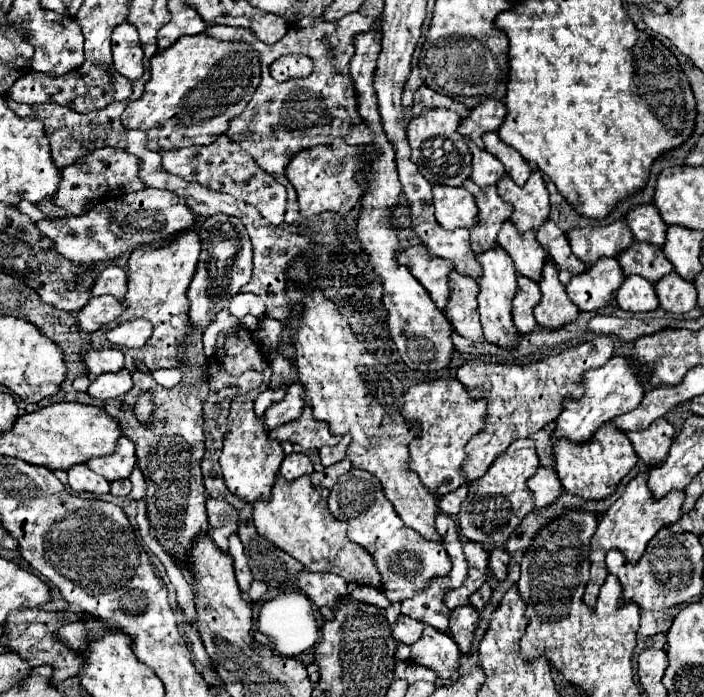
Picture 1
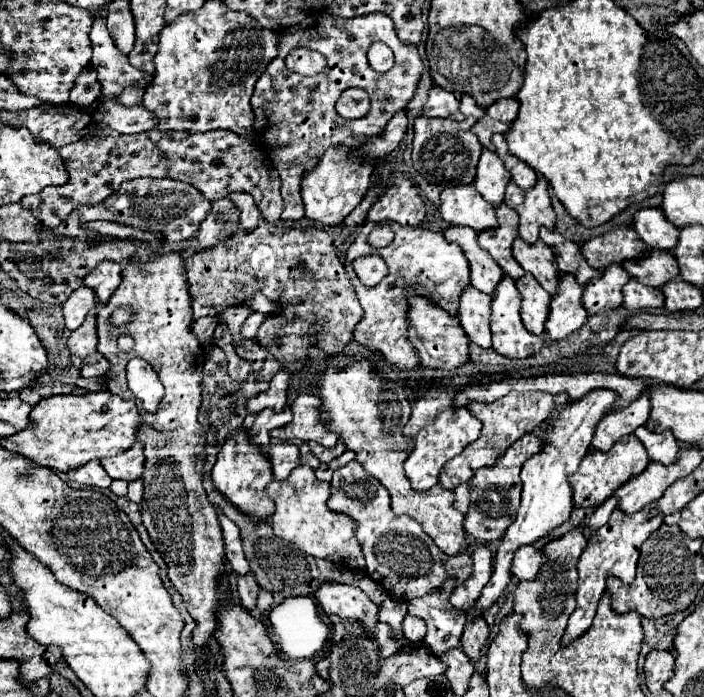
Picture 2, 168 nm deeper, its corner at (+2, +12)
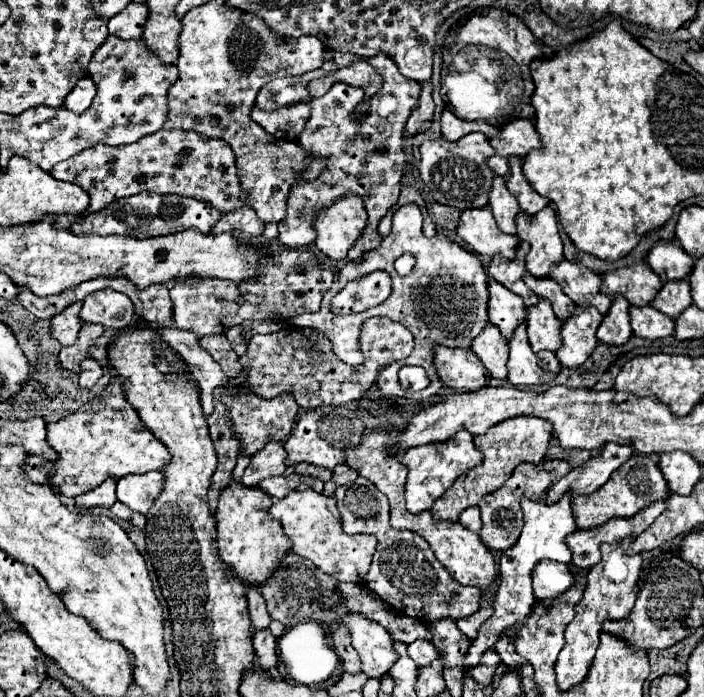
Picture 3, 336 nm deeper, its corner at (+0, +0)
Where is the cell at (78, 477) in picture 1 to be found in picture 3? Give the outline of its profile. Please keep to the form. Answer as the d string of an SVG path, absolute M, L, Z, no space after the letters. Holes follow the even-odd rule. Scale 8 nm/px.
M105 480L101 486L97 486L95 490L83 494L83 496L77 496L75 498L77 506L79 508L95 508L95 506L101 506L101 508L111 508L117 498L115 498L115 480Z

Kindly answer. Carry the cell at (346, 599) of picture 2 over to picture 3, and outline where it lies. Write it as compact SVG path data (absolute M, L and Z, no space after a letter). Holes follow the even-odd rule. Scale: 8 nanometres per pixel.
M361 614L345 616L343 624L351 630L353 648L361 656L363 672L369 678L381 680L399 658L399 652L393 648L393 640L387 630Z

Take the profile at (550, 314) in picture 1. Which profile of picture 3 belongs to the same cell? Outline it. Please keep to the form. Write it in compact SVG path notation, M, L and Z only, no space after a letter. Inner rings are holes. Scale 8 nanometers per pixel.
M575 308L575 314L563 322L563 346L555 352L559 362L567 368L579 368L595 350L597 338L595 332L603 316L597 308Z

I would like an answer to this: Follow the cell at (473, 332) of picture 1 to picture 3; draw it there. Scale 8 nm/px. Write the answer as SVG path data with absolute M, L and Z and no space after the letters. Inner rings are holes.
M487 324L485 330L481 332L481 336L477 336L473 340L471 350L479 356L479 360L485 364L485 368L489 370L489 374L493 378L499 378L499 380L507 378L509 346L493 324Z

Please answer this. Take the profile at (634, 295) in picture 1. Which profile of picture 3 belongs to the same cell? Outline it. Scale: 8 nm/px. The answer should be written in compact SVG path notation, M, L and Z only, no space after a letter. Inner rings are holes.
M631 306L631 326L633 334L645 340L661 340L675 332L675 322L657 312L653 306Z

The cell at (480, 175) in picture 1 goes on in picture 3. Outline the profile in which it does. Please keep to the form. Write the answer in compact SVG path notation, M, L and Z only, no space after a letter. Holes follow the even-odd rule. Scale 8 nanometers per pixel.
M495 176L493 190L489 198L489 208L497 220L497 226L503 234L515 234L515 216L521 212L517 198L507 190L505 180Z

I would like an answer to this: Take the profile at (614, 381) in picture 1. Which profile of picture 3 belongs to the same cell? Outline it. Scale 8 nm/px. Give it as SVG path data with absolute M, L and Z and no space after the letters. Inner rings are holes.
M563 496L557 504L547 506L543 500L541 502L533 502L529 498L521 498L521 508L523 508L523 516L525 516L525 526L521 532L519 542L505 550L499 562L499 590L495 596L495 612L493 616L481 626L477 638L473 640L467 656L465 656L465 670L471 670L475 666L479 666L479 660L483 656L483 652L491 650L495 646L495 642L509 630L509 628L519 628L523 624L523 620L529 616L529 612L533 610L533 604L537 602L535 594L533 594L533 582L531 582L531 572L535 568L537 562L541 560L555 560L561 564L569 564L571 560L571 552L565 544L565 536L575 532L575 520L573 520L573 512L571 512L571 496Z

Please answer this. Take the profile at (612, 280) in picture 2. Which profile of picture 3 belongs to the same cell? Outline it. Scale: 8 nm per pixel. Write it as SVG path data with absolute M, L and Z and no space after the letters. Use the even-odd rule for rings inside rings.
M615 296L609 314L603 318L597 338L607 346L623 346L631 338L631 320L629 320L629 302L623 296Z

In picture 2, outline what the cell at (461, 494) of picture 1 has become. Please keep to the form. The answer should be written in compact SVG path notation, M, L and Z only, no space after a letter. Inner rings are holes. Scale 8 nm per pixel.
M461 484L461 486L459 486L459 488L455 488L453 492L455 492L453 508L465 514L465 512L467 512L467 506L469 506L469 488L467 488L467 484Z

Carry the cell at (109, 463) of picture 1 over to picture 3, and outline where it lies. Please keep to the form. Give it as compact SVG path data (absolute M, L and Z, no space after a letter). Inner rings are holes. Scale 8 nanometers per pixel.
M147 472L137 476L123 476L117 480L117 500L129 506L133 512L147 514L153 506L153 500L161 494L163 474Z

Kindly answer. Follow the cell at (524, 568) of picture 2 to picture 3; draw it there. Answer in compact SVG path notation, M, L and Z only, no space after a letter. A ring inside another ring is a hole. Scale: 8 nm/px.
M541 560L533 570L533 590L539 600L561 596L573 584L575 584L575 576L565 564Z

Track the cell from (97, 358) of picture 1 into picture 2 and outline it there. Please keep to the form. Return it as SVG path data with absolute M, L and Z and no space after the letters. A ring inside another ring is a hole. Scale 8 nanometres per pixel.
M91 310L81 324L79 330L73 330L69 336L69 350L71 350L71 362L75 368L83 368L85 358L91 356L97 350L97 330L95 330L95 310Z

